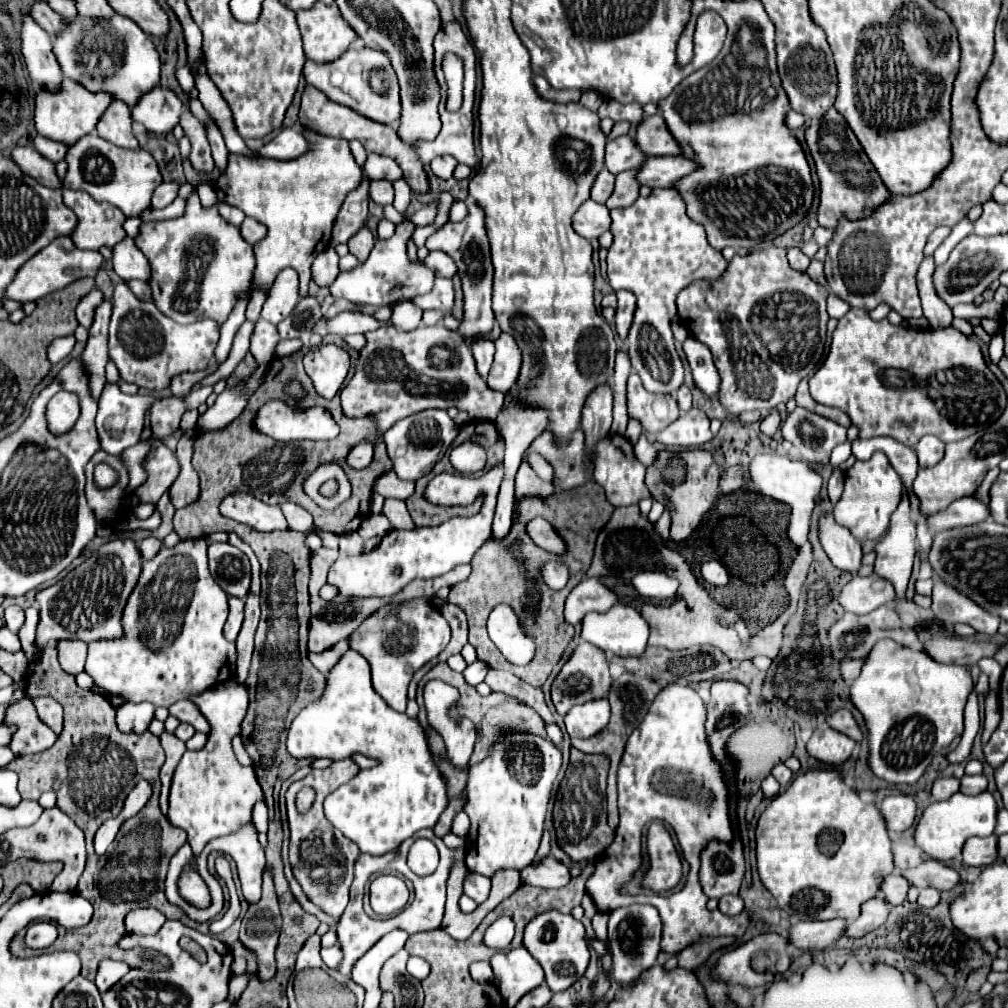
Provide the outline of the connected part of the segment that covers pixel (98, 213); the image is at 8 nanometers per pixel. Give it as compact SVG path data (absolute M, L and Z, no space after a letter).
M63 189L63 203L77 215L71 241L77 249L111 247L125 237L125 215L107 203L97 203L89 193Z

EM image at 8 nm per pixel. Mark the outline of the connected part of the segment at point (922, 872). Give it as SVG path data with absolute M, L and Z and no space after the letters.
M927 859L925 863L921 863L919 867L913 867L913 869L903 869L901 877L907 877L907 881L911 885L915 885L917 889L935 887L935 889L943 891L943 889L951 889L959 883L959 875L935 859Z

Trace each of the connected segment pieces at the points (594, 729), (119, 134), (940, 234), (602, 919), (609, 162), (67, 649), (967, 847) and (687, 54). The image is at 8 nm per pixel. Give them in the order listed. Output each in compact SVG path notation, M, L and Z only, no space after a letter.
M607 699L587 701L583 705L575 705L565 715L565 727L569 737L591 737L599 733L609 721L609 705Z
M113 101L97 123L97 135L117 147L137 149L139 143L131 133L131 123L129 107L123 105L123 101Z
M938 227L936 228L931 235L929 235L929 239L927 239L927 245L925 245L925 255L933 255L933 251L937 249L937 245L949 235L950 229L947 227Z
M601 911L595 913L595 917L593 917L593 931L595 931L599 941L603 941L603 943L609 941L607 939L607 913L601 913Z
M623 135L623 137L617 137L613 141L607 141L607 147L605 147L605 167L611 173L617 175L621 171L637 169L643 159L645 159L645 155L639 151L639 147L635 145L633 137Z
M59 641L59 665L63 671L77 675L83 671L87 657L87 643L83 641Z
M969 837L963 845L961 859L965 865L987 867L997 857L997 837Z
M681 33L679 45L677 45L677 61L679 65L687 65L693 57L693 33Z

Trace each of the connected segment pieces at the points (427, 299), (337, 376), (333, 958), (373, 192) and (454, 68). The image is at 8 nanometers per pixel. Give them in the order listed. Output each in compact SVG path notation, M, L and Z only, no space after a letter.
M435 279L433 289L427 295L415 297L413 305L421 307L421 309L441 309L443 313L449 313L453 307L453 283L451 279Z
M335 344L311 349L305 357L305 371L313 381L315 391L323 399L333 399L349 371L349 355Z
M329 947L329 949L321 949L321 959L329 969L337 969L339 965L339 947Z
M371 181L369 197L377 205L389 205L389 203L393 203L393 187L391 187L391 183L389 181Z
M455 53L443 55L443 75L447 83L447 109L457 111L463 103L463 61Z

